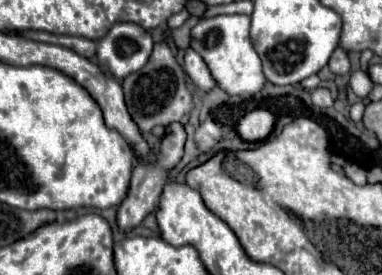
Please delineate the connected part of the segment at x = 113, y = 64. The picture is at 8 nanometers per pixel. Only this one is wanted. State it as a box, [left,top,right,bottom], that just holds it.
[98,22,152,80]

